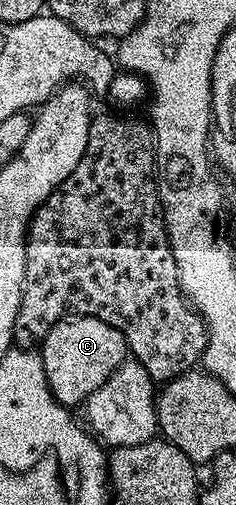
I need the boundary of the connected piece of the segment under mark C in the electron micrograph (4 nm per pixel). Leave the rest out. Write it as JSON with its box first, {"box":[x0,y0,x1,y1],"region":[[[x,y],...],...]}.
{"box":[38,317,128,407],"region":[[[69,317],[50,327],[38,352],[44,364],[52,398],[59,405],[80,407],[124,362],[128,345],[124,336],[114,327],[110,327],[110,323],[102,323],[102,319]]]}

